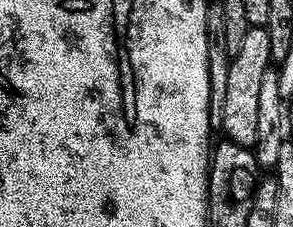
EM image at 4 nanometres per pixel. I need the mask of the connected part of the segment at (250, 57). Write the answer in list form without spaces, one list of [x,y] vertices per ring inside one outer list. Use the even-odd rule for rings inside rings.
[[[250,28],[237,52],[232,53],[227,70],[227,95],[223,102],[223,118],[219,128],[223,130],[224,139],[235,142],[244,148],[252,148],[259,138],[257,133],[259,111],[259,89],[263,83],[263,74],[271,71],[273,64],[271,54],[271,41],[268,30],[263,28]]]

